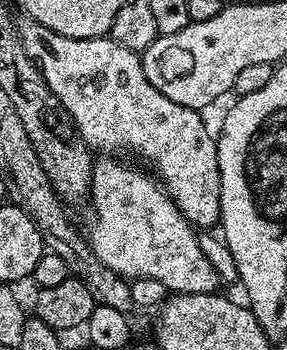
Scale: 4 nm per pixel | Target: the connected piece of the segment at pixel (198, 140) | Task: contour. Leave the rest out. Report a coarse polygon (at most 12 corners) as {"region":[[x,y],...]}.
{"region":[[31,17],[27,56],[94,152],[134,150],[194,228],[221,221],[217,138],[140,53]]}

